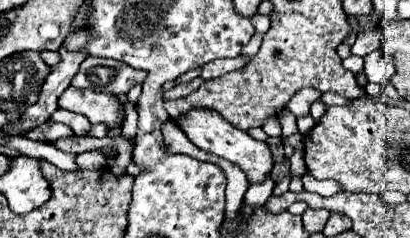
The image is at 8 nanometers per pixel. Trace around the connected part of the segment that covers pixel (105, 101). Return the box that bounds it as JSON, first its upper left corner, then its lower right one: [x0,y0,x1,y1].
[59,85,123,127]

